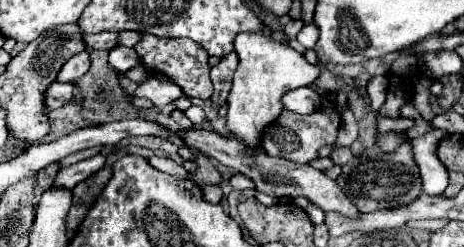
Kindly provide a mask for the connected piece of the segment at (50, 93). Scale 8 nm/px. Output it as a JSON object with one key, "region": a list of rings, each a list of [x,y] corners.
{"region":[[[55,81],[49,89],[47,89],[47,109],[59,109],[65,103],[69,103],[73,97],[73,83],[59,83]]]}

